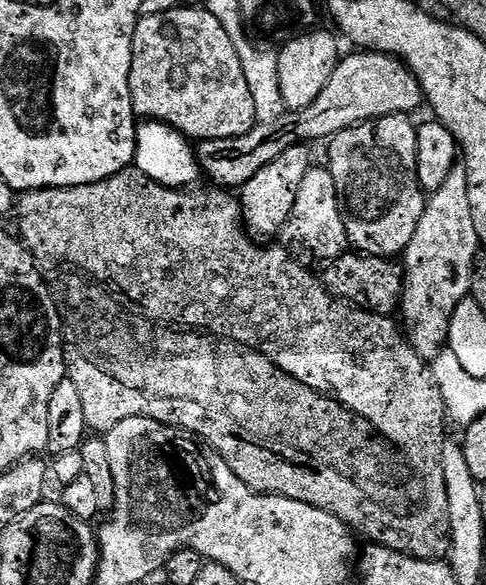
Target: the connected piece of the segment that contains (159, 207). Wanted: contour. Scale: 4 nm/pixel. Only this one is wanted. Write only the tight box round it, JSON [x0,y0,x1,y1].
[16,167,449,561]

